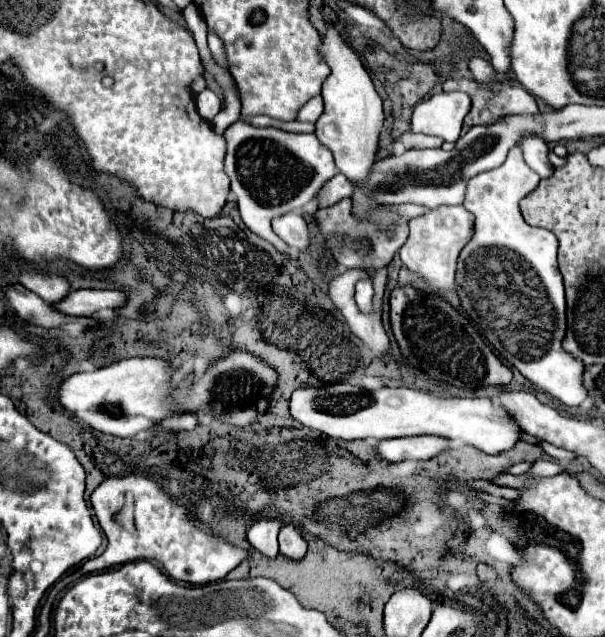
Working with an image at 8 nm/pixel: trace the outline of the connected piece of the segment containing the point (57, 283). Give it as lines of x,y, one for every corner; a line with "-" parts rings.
26,273
20,277
20,283
42,297
46,303
58,303
70,293
70,283
64,277
56,275
42,275
42,273

